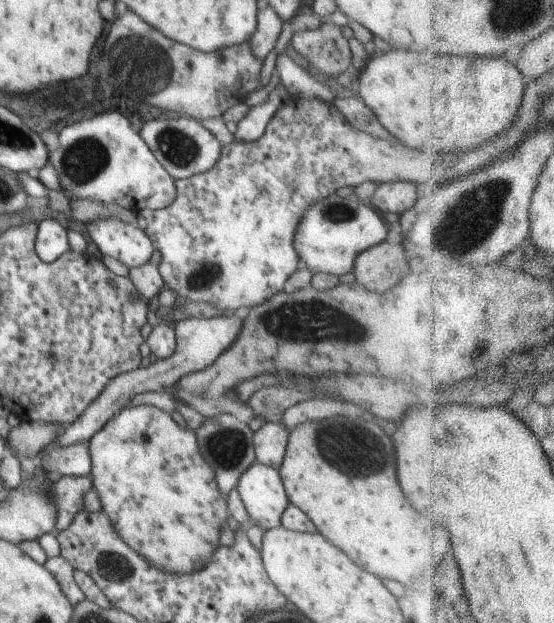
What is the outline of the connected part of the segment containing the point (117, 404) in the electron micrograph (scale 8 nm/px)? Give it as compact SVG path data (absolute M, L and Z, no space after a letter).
M233 314L221 315L209 319L194 318L189 316L176 324L174 329L176 334L175 352L167 358L159 358L156 362L151 363L146 368L139 368L120 374L117 378L113 378L105 390L97 396L97 400L93 400L93 404L89 404L89 408L85 408L85 412L73 424L65 428L65 432L59 441L58 446L73 446L79 442L90 440L95 436L106 422L117 416L117 413L125 406L129 406L130 400L137 394L145 394L145 392L160 392L166 388L174 389L178 386L179 380L185 378L187 374L193 372L201 372L205 368L209 368L216 358L225 352L235 342L239 332L241 332L242 320Z

